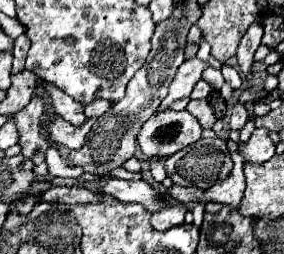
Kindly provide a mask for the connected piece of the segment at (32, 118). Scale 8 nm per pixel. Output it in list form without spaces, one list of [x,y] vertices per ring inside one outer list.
[[[32,98],[30,104],[16,114],[16,126],[20,132],[18,144],[22,146],[22,156],[26,156],[34,164],[44,162],[44,154],[50,146],[48,138],[42,136],[44,134],[42,118],[44,118],[44,102],[40,98]]]

